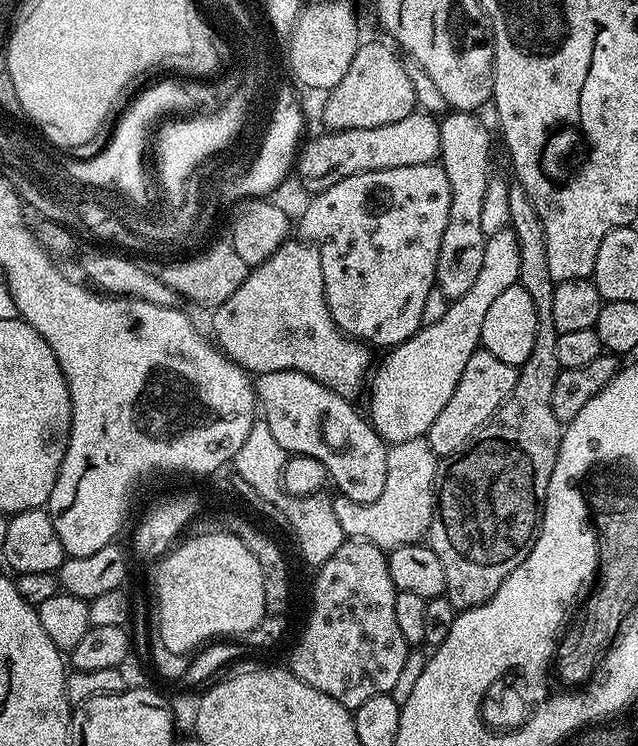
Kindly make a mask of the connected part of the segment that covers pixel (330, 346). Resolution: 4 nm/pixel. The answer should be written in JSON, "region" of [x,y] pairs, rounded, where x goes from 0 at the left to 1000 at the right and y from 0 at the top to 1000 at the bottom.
{"region":[[[453,319],[436,335],[429,335],[429,340],[423,340],[423,346],[417,346],[417,351],[400,355],[379,383],[373,383],[373,389],[367,389],[367,394],[361,394],[354,405],[342,409],[331,424],[331,449],[345,471],[390,501],[470,497],[544,534],[556,534],[564,519],[569,515],[572,519],[578,508],[580,495],[586,488],[578,462],[541,450],[536,441],[517,426],[505,378],[505,346],[494,326]]]}

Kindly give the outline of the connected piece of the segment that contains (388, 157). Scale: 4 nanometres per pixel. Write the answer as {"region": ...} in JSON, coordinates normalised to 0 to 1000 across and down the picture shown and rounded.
{"region":[[[660,147],[649,149],[636,158],[630,158],[630,164],[611,164],[611,169],[586,169],[585,172],[575,172],[574,174],[536,174],[534,177],[508,174],[503,176],[503,178],[503,182],[492,184],[484,193],[481,189],[481,192],[469,200],[469,210],[461,224],[466,232],[470,229],[470,241],[476,245],[476,252],[483,256],[483,260],[494,260],[505,255],[511,255],[517,249],[524,249],[524,244],[536,244],[536,239],[549,239],[549,233],[567,233],[569,231],[578,231],[580,228],[618,228],[624,223],[655,223],[657,220],[674,220],[679,218],[690,206],[690,169],[685,157],[682,154],[672,154],[669,150]]]}

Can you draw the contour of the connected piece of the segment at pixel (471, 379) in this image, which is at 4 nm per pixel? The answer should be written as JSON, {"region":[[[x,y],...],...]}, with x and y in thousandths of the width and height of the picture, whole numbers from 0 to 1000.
{"region":[[[746,471],[737,485],[730,485],[730,496],[724,496],[724,507],[718,507],[712,528],[705,528],[705,539],[699,539],[699,544],[688,552],[687,560],[680,560],[668,580],[677,607],[687,614],[713,613],[777,556],[777,551],[790,543],[793,534],[806,523],[813,505],[810,489],[787,485],[787,480],[774,480],[774,475],[766,472]]]}

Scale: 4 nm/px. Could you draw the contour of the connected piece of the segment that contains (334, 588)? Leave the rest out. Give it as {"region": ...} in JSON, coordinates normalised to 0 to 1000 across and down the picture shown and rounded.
{"region":[[[545,721],[492,768],[489,816],[483,820],[483,838],[470,847],[470,859],[458,869],[455,899],[473,909],[473,914],[492,920],[492,925],[517,930],[517,936],[549,952],[567,946],[574,936],[613,930],[624,903],[630,903],[630,893],[636,893],[643,865],[630,855],[630,845],[624,845],[624,828],[618,828],[622,792],[611,775],[607,744],[580,727]]]}

